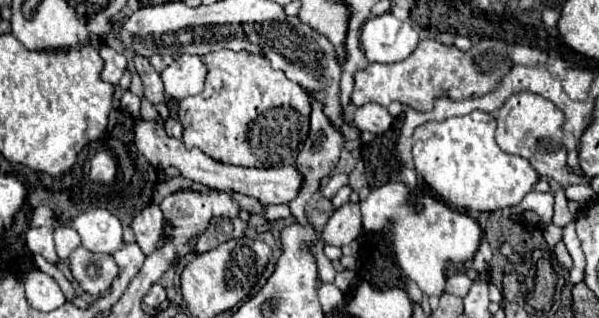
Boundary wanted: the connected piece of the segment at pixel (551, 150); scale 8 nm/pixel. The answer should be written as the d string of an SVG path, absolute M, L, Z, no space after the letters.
M516 93L508 97L508 101L500 109L500 115L496 117L496 143L502 151L528 159L538 175L558 181L560 187L578 183L580 177L574 175L566 165L568 151L562 145L562 119L562 109L554 107L554 103L550 103L548 99L534 93Z

